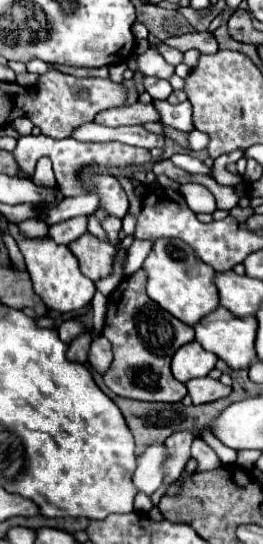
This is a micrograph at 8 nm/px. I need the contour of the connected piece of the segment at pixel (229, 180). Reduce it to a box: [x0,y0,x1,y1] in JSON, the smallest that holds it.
[212,150,246,186]

